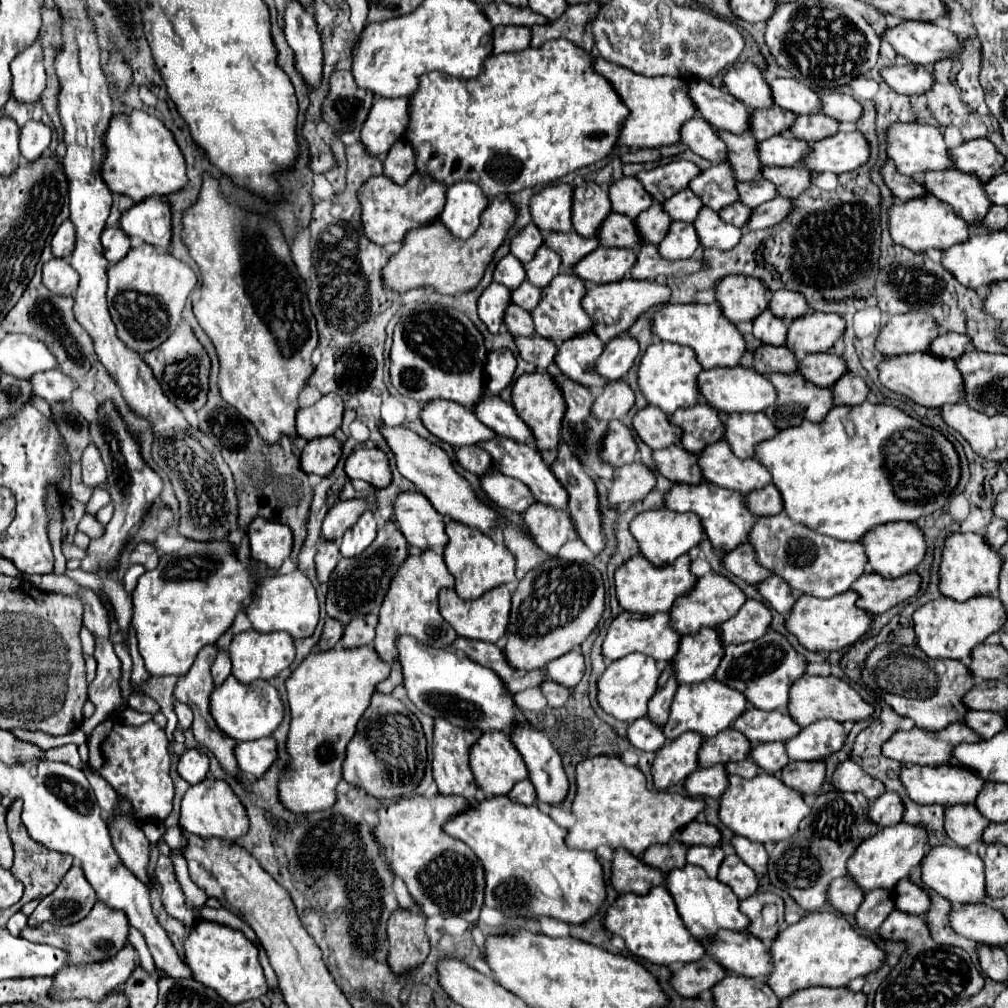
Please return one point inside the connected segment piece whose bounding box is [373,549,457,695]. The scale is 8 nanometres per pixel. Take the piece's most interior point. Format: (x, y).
(410, 608)

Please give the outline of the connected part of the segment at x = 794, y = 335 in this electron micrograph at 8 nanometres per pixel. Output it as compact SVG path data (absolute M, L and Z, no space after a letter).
M809 313L799 317L789 325L787 333L787 347L797 355L803 357L807 353L821 353L829 351L835 341L845 335L845 319L837 313Z

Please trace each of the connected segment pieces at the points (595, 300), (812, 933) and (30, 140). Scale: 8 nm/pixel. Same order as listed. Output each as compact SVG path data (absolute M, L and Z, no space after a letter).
M625 279L617 281L617 285L597 285L591 287L583 299L583 309L589 313L593 321L593 333L603 341L611 341L613 337L629 331L633 323L647 313L651 307L669 303L671 289L657 281L637 281L637 279Z
M813 911L799 923L783 927L771 945L771 953L775 971L767 983L775 989L779 999L787 999L795 991L815 985L845 987L851 979L881 969L887 959L887 953L873 939L859 935L843 915L829 911Z
M33 119L27 121L21 127L21 155L27 161L39 159L51 143L51 135L53 135L53 131L45 123L33 121Z

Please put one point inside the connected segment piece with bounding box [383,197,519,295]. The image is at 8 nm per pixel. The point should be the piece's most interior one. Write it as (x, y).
(431, 256)

